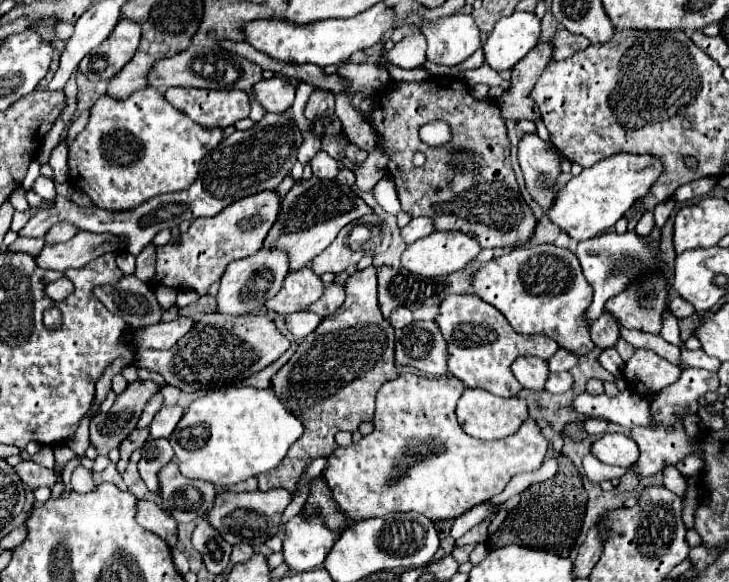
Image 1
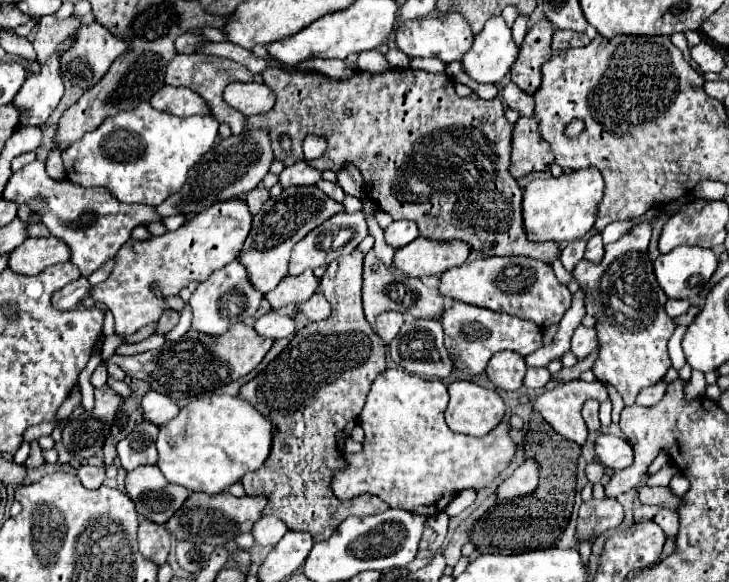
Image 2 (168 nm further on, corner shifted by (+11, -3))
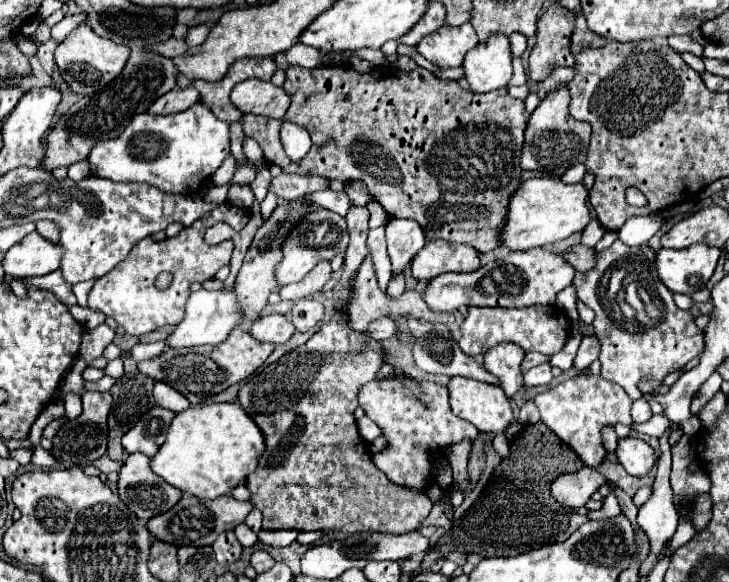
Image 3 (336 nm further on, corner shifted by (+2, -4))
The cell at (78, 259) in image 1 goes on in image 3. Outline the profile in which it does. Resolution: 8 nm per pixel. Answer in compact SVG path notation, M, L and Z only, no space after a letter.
M33 231L5 253L1 265L7 275L17 279L47 275L61 265L61 245L53 245Z

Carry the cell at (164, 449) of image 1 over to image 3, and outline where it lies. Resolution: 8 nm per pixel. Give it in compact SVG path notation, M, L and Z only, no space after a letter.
M153 407L147 411L137 425L133 425L123 435L123 447L127 453L141 451L147 457L153 457L157 453L157 447L165 441L169 423L173 421L175 413L163 407Z

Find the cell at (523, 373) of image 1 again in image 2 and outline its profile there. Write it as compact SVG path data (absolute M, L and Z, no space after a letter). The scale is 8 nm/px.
M512 350L494 354L486 370L486 376L500 390L520 390L524 384L524 374L526 374L526 362L520 354Z

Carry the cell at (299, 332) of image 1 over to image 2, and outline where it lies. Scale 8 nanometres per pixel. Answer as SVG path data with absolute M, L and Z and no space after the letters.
M268 312L264 316L260 316L254 324L256 332L264 338L286 338L290 334L296 332L296 324L292 322L292 318L288 318L286 314L280 314L280 312Z

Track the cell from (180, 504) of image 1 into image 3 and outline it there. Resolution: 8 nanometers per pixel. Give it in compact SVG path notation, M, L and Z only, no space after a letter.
M143 453L127 455L119 471L117 493L141 521L147 521L161 511L169 511L169 507L181 499L181 491L149 471L149 457Z

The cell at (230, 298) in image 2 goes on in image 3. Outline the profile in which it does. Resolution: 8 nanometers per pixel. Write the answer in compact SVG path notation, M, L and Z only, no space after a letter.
M233 289L231 291L197 291L191 293L185 309L183 321L175 327L175 331L167 337L167 347L177 349L177 347L195 347L195 345L217 345L227 339L229 331L241 323L241 309L237 307Z

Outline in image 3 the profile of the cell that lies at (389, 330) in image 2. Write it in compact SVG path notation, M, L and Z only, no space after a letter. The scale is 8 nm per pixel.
M379 317L379 319L371 321L367 331L365 331L365 335L369 335L375 341L385 341L385 339L393 337L395 333L397 333L397 327L395 327L395 321L391 317Z

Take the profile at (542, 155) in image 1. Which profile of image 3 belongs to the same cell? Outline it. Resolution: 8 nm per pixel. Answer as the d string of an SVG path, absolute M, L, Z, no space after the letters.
M563 83L557 91L547 93L539 103L539 107L531 113L525 129L521 169L535 169L541 173L561 177L569 167L577 163L577 159L585 163L589 139L591 139L591 127L589 123L577 121L569 115L569 101L571 101L571 93L569 87Z

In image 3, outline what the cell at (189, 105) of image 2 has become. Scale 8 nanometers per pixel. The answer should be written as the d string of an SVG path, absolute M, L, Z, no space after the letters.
M193 85L185 87L185 89L171 89L169 93L161 95L151 107L149 107L149 113L155 113L155 115L171 115L171 113L179 113L179 111L185 111L189 109L193 103L199 101L199 95L197 95L197 89Z

